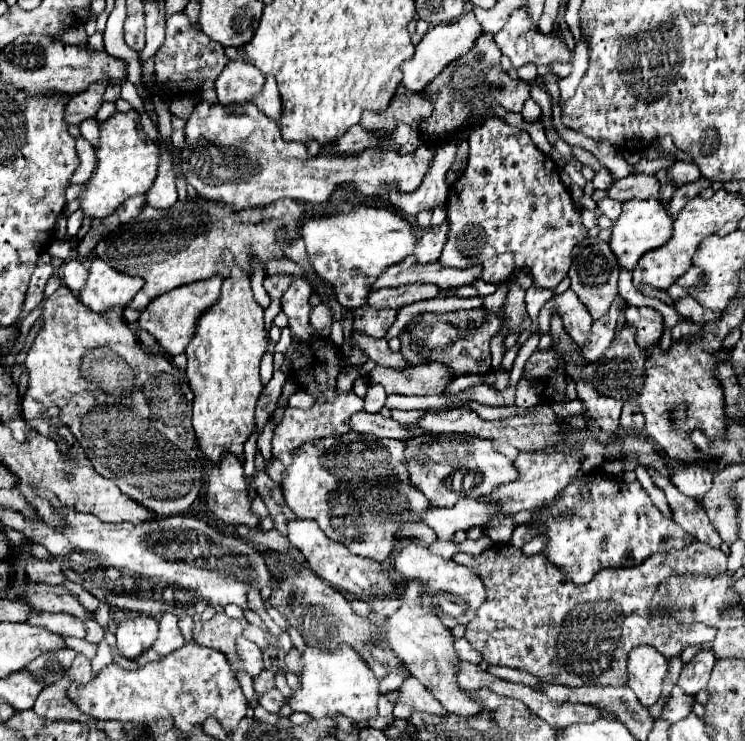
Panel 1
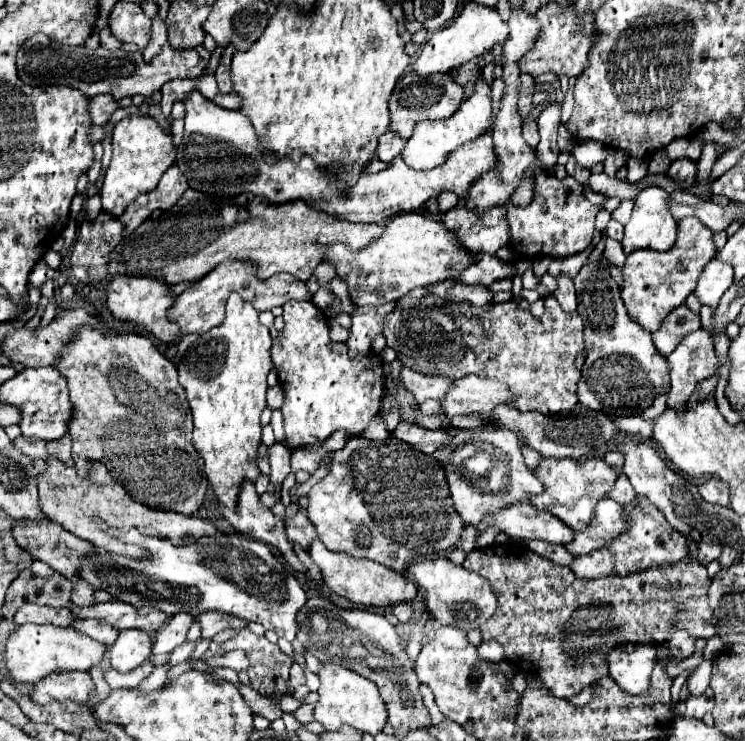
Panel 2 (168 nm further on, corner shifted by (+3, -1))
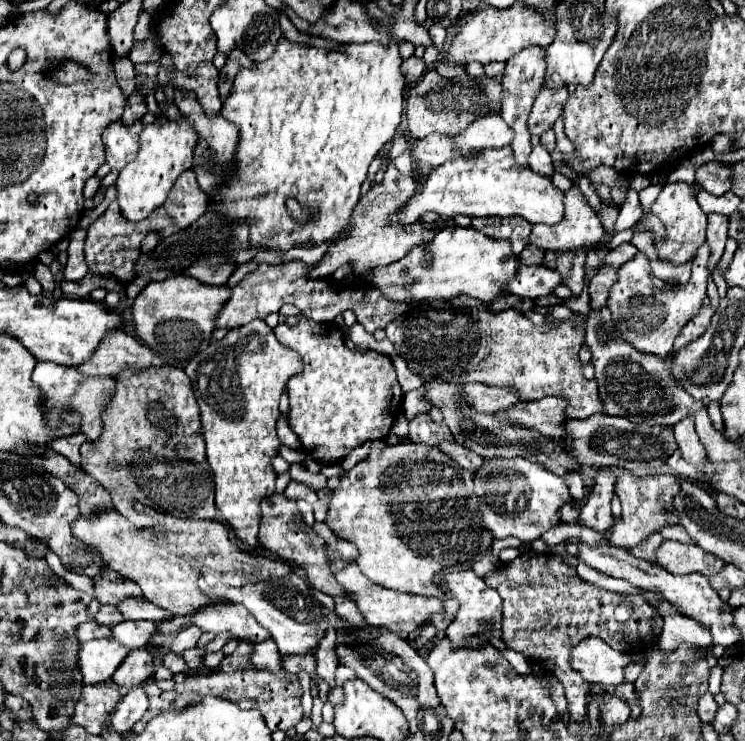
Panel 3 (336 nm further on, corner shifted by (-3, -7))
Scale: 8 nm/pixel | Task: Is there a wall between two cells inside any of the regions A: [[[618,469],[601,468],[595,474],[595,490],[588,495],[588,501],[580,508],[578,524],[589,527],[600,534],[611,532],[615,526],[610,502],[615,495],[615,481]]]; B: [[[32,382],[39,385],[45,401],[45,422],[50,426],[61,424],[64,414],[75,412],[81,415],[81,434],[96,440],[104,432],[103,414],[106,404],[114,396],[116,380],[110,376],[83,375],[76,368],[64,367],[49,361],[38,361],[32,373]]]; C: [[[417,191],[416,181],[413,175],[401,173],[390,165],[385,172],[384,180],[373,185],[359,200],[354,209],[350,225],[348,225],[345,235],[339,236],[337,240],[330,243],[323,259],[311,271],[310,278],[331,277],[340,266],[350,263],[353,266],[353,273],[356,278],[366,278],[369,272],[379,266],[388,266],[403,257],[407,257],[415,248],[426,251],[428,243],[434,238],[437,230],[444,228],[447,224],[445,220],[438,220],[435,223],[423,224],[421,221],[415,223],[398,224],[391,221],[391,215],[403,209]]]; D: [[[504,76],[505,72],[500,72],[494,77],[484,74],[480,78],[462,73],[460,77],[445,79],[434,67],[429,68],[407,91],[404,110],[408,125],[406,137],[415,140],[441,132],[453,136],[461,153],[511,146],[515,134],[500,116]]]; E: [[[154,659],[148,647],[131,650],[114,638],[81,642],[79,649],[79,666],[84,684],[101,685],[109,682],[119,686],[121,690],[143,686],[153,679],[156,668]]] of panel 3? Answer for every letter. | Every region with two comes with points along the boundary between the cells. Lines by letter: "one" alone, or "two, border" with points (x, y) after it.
A: one
B: one
C: one
D: two, border (499, 112), (492, 111), (480, 114), (469, 125), (453, 136)
E: two, border (131, 650), (111, 675), (111, 682)

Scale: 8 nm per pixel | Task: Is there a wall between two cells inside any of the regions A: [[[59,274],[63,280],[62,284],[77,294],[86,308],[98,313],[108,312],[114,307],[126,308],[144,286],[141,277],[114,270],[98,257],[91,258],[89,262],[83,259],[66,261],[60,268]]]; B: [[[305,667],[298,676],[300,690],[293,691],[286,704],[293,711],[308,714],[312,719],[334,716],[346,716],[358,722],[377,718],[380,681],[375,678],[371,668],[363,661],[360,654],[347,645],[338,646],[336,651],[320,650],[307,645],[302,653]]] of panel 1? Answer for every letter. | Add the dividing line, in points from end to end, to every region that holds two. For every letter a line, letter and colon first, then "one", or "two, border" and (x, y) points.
A: two, border (88, 262), (86, 284), (77, 294)
B: one

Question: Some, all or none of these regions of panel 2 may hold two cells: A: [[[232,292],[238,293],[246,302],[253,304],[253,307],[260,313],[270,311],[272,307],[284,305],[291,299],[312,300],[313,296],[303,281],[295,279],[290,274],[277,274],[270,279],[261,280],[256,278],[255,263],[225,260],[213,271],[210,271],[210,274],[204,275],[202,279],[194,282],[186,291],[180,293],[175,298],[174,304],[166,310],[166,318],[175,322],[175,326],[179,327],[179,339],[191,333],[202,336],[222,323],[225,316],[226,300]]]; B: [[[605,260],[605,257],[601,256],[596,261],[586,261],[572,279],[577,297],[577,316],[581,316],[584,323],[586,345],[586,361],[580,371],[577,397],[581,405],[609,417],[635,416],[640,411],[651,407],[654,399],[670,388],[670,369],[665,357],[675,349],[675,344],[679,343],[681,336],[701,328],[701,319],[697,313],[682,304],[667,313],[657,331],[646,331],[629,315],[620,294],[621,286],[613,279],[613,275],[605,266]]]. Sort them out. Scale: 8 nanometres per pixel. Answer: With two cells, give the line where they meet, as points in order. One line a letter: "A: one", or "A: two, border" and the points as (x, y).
A: one
B: two, border (651, 332), (650, 335), (654, 348), (664, 357)

